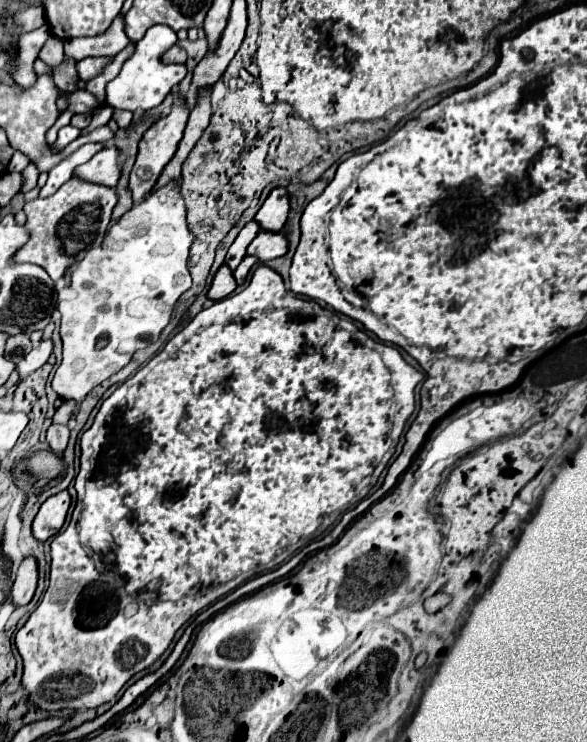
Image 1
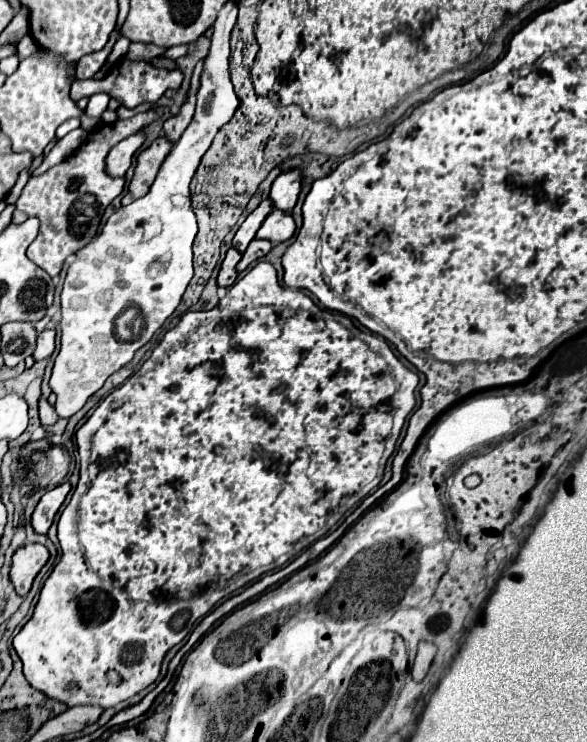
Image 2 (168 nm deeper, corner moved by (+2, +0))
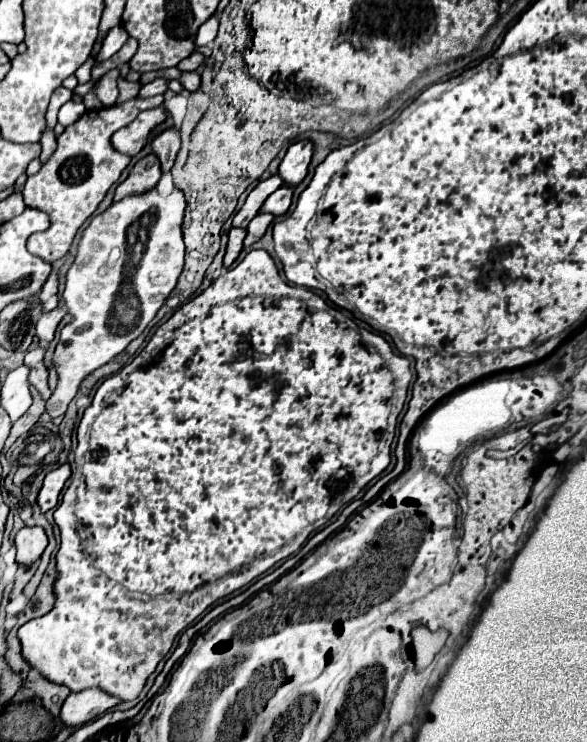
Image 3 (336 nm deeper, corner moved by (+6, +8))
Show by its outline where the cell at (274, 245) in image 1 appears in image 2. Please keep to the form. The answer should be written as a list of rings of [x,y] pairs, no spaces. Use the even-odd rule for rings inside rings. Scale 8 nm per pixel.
[[[273,209],[259,227],[257,239],[269,239],[271,243],[281,243],[291,239],[293,233],[295,233],[295,221],[289,215],[289,211]]]

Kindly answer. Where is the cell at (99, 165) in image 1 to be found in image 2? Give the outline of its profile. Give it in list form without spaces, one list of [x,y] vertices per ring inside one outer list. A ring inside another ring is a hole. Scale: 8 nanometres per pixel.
[[[137,133],[133,137],[127,137],[125,141],[117,143],[107,155],[107,173],[117,175],[117,177],[125,175],[127,169],[131,167],[131,159],[133,159],[135,151],[143,145],[143,141],[145,141],[145,133]]]

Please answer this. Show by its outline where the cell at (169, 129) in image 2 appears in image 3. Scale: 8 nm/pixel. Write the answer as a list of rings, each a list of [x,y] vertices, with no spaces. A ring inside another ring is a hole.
[[[169,127],[163,133],[155,135],[155,139],[151,141],[151,147],[155,151],[155,155],[161,161],[161,169],[169,171],[175,163],[177,151],[181,147],[181,137],[179,137],[179,129],[177,127]]]

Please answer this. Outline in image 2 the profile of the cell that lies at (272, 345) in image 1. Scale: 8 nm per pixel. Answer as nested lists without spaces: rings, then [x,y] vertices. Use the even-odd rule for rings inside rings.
[[[259,261],[241,281],[237,281],[217,307],[209,311],[187,311],[181,321],[167,331],[141,369],[121,387],[113,389],[77,431],[81,479],[59,519],[59,543],[63,555],[41,589],[33,617],[13,639],[13,647],[23,661],[27,681],[37,691],[43,691],[47,697],[69,707],[91,703],[101,705],[103,709],[129,701],[149,687],[159,677],[161,661],[167,651],[181,643],[193,631],[195,623],[199,623],[221,599],[297,557],[299,551],[325,536],[361,497],[363,500],[379,485],[407,415],[416,405],[418,383],[418,374],[409,371],[393,355],[383,337],[363,331],[355,335],[345,325],[335,321],[333,313],[319,309],[305,293],[281,287],[277,271],[267,261]],[[229,321],[241,323],[233,325]],[[321,337],[329,337],[329,347],[321,347]],[[373,351],[377,355],[373,355]],[[248,402],[249,410],[242,411]],[[260,414],[264,414],[265,419],[257,419]],[[361,490],[362,495],[359,494]],[[245,567],[253,567],[253,571],[245,571]]]

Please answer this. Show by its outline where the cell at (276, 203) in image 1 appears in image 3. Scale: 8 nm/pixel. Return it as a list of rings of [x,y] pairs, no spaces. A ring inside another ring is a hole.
[[[297,141],[287,149],[287,153],[279,165],[279,177],[283,179],[285,185],[295,187],[305,179],[311,155],[313,155],[311,141]]]

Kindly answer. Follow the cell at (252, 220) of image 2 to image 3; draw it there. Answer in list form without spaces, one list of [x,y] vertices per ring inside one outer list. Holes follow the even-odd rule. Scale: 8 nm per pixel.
[[[273,175],[273,177],[265,179],[265,181],[259,181],[259,185],[249,193],[245,205],[243,205],[243,207],[237,211],[237,215],[233,217],[233,227],[247,229],[249,221],[259,213],[261,205],[265,203],[265,199],[267,199],[273,191],[277,191],[281,185],[283,185],[283,181],[281,181],[279,175]]]

